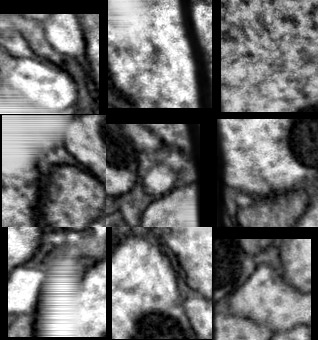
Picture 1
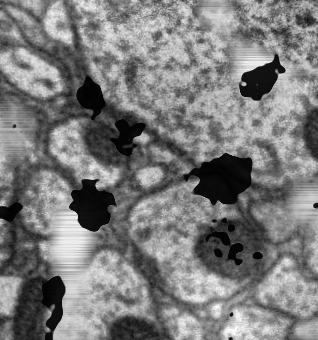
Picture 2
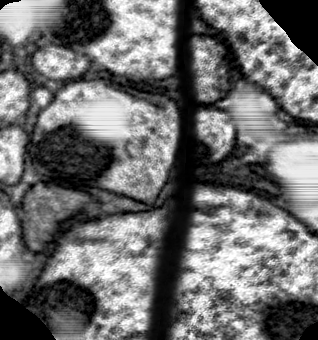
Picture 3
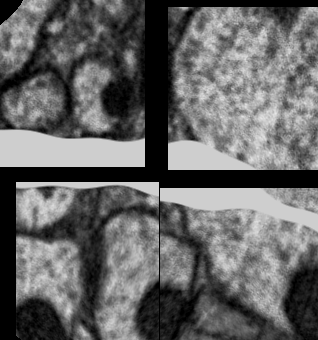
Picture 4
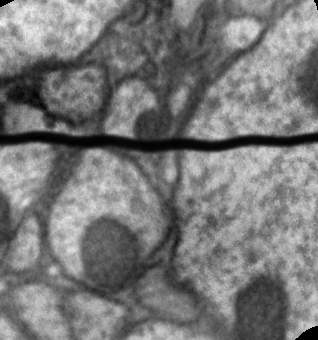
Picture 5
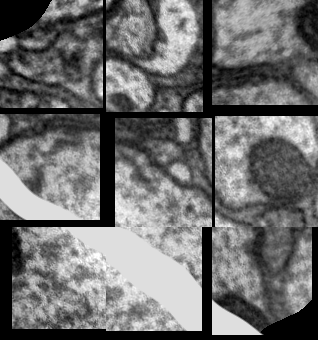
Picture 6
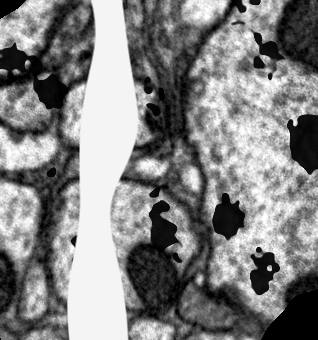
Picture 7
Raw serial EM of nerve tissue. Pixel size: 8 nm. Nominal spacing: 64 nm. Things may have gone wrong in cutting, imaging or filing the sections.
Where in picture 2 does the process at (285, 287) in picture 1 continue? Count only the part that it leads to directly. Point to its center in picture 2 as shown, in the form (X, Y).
(288, 287)

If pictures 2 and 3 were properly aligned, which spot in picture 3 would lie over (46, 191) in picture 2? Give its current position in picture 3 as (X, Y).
(207, 81)

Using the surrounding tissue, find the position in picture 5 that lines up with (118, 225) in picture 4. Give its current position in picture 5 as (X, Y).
(99, 155)

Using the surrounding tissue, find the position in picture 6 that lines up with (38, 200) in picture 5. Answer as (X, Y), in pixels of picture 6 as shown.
(276, 66)

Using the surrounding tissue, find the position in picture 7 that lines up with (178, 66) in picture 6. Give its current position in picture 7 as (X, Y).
(40, 161)

